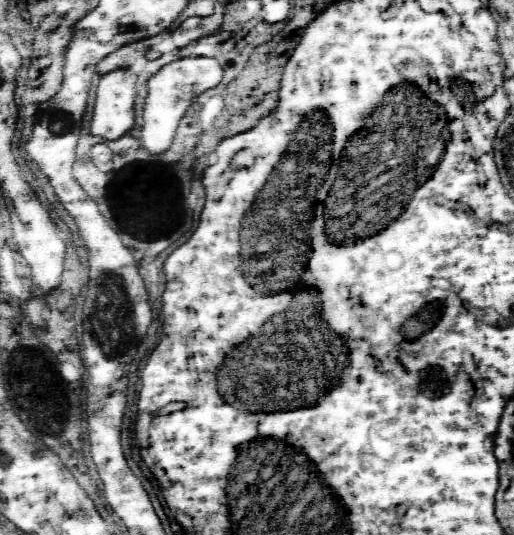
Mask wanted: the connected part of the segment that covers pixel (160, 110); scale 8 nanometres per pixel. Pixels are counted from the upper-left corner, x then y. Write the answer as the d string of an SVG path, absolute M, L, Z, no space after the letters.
M209 57L211 61L183 61L178 59L160 69L156 75L150 77L148 81L148 93L146 93L146 103L142 109L142 127L140 127L140 141L146 147L148 153L160 155L164 153L176 133L176 127L180 119L184 117L186 109L190 107L192 99L204 93L206 89L212 89L220 83L222 79L222 67L218 65L215 57Z

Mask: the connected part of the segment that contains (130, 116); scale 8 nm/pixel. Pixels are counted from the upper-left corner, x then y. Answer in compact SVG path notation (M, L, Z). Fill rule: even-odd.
M116 69L100 77L96 87L90 133L102 139L118 139L134 127L136 75L130 69Z

